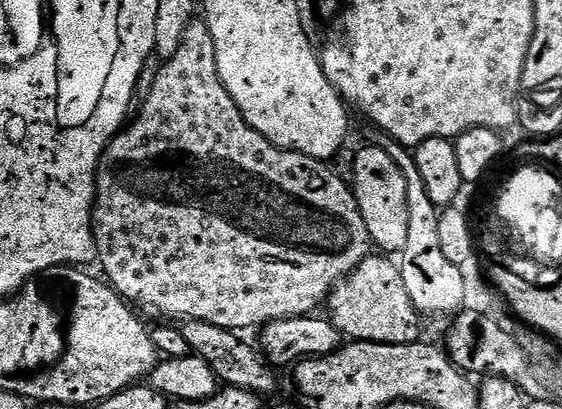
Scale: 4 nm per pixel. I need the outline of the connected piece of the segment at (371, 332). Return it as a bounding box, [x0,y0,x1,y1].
[327,253,422,343]

